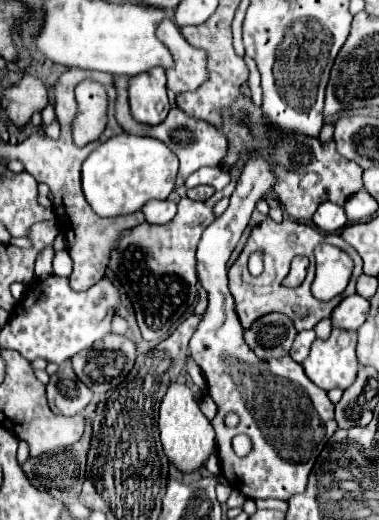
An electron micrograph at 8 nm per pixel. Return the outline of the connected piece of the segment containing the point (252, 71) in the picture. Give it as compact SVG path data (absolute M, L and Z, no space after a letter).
M244 56L243 59L249 68L248 83L251 91L251 99L256 106L261 106L262 89L261 89L261 82L260 82L260 73L258 71L257 65L254 62L254 60L252 60L252 58L248 56Z

